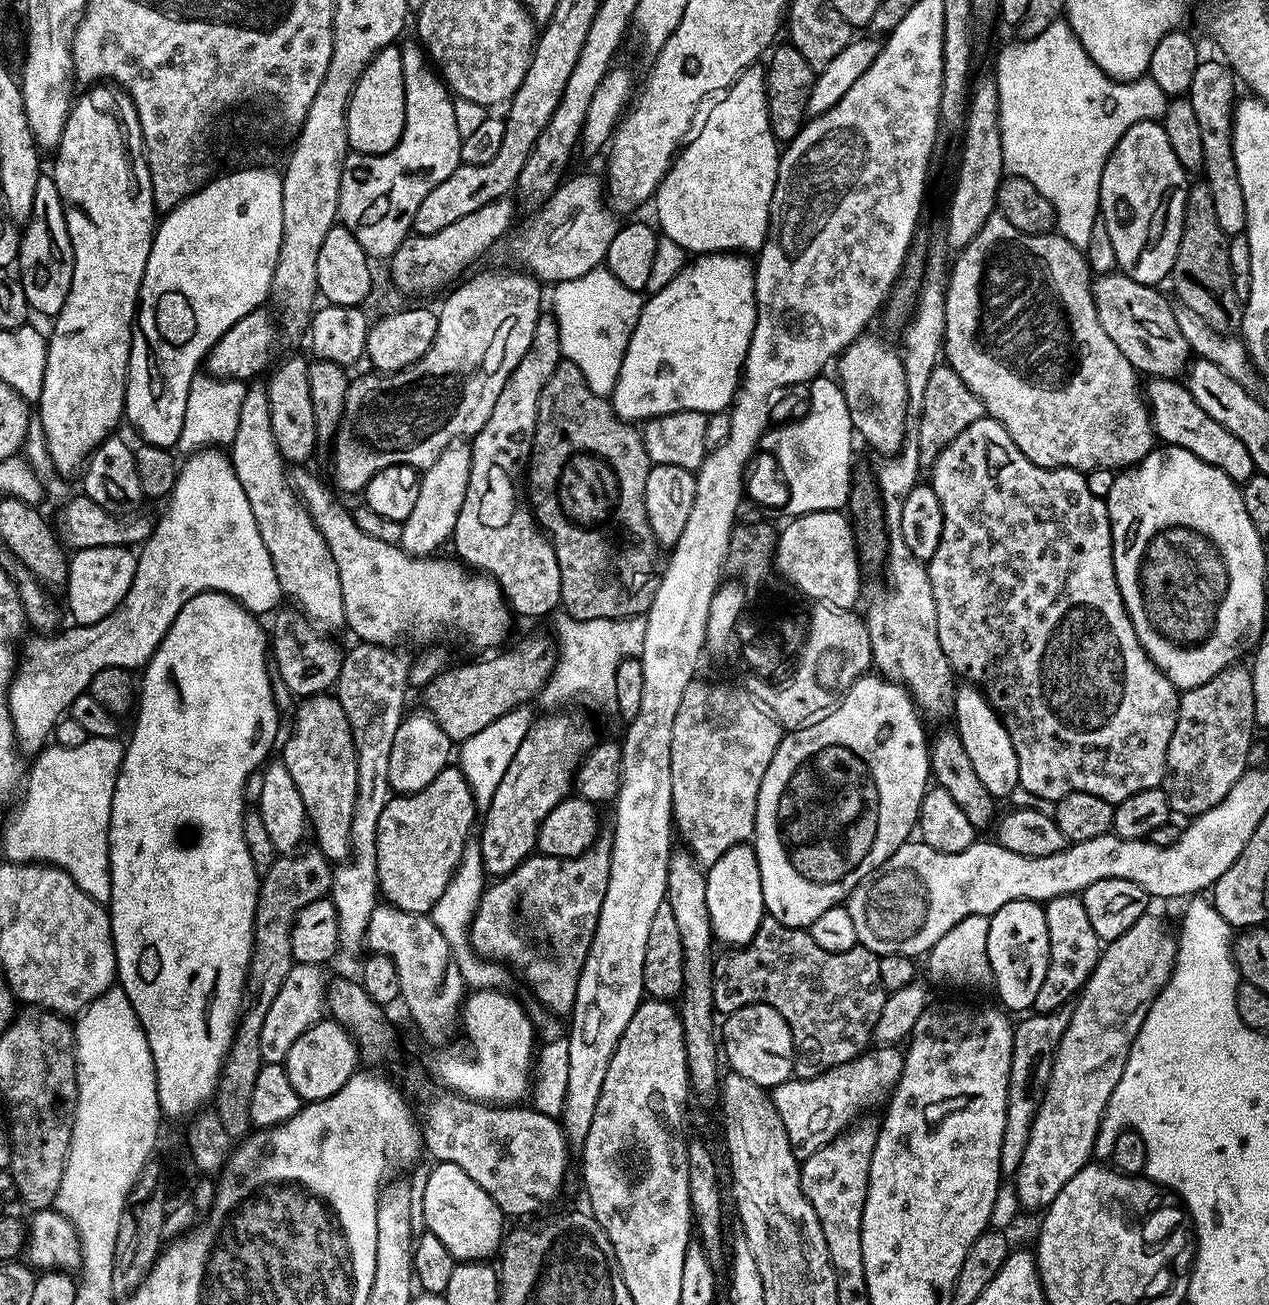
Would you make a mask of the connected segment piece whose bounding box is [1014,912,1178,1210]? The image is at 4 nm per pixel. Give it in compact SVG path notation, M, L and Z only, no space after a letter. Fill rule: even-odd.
M1144 913L1129 930L1109 941L1077 995L1066 1034L1056 1051L1048 1089L1035 1105L1036 1117L1020 1156L1014 1187L1021 1209L1047 1209L1058 1190L1093 1159L1096 1135L1110 1094L1126 1070L1134 1038L1153 1002L1168 984L1176 964L1178 940L1154 913Z

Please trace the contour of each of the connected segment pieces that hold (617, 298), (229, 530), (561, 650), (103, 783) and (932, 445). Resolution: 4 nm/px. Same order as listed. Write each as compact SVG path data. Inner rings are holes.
M607 266L590 270L582 274L582 278L570 278L555 285L551 292L550 312L558 326L561 357L574 362L574 366L582 370L582 378L586 378L586 386L590 386L594 394L611 397L622 370L622 358L626 354L630 334L634 334L640 311L644 309L645 297L630 290L630 286L622 286Z
M219 447L203 448L185 460L188 461L180 464L178 482L171 496L167 497L168 509L161 514L160 521L155 521L152 533L139 549L133 588L126 590L126 598L122 598L120 605L106 614L102 622L65 627L59 634L32 634L23 641L16 675L8 687L8 705L14 728L19 733L17 743L21 753L39 753L49 743L56 731L56 723L78 697L91 689L98 670L143 669L154 650L158 650L162 638L166 638L166 630L170 630L174 618L178 618L178 610L182 610L190 598L203 592L225 592L257 618L264 618L267 612L274 611L276 603L282 600L270 550L266 550L266 542L262 542L262 534L258 534L258 522L254 522L246 490L242 490L242 482L238 482L238 474L234 474L231 455Z
M559 613L554 626L558 645L557 661L551 678L538 697L545 709L554 710L574 700L584 700L590 706L603 706L613 713L617 706L614 677L618 666L626 659L639 659L645 646L647 617L626 619L576 620L568 613Z
M89 736L86 742L82 742L82 746L62 746L53 743L51 746L45 747L43 751L35 757L36 762L31 763L30 775L26 780L26 787L23 789L24 801L20 804L20 809L16 812L16 820L12 820L8 824L8 829L4 832L4 856L5 861L13 864L47 864L54 868L61 868L66 874L70 874L70 878L74 878L74 882L88 897L97 900L98 903L105 906L112 903L112 871L108 869L108 831L110 830L110 810L112 809L112 799L114 798L114 786L116 779L120 773L120 763L124 757L125 745L119 739L111 740L110 738L98 738L97 736Z
M941 362L936 365L934 370L930 370L930 379L926 386L926 395L923 396L920 403L920 414L914 424L914 435L918 442L920 451L920 467L924 470L931 470L936 464L938 454L966 430L966 426L974 426L974 422L985 419L986 413L982 402L958 378L958 374L947 362ZM917 423L917 424L916 424Z

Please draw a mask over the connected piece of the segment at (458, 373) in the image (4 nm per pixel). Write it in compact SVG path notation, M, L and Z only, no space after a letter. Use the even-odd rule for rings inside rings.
M523 270L504 271L508 272L480 272L477 276L469 275L467 279L457 283L447 293L449 296L445 298L444 305L438 308L438 330L434 342L430 346L430 350L426 350L426 354L422 354L418 363L406 366L397 372L360 376L357 380L355 377L349 383L342 418L336 428L336 435L330 444L330 447L332 447L332 472L336 475L337 485L335 484L335 487L341 493L343 493L342 491L356 492L356 494L363 493L365 486L370 482L370 478L374 478L374 474L378 474L378 470L386 466L409 464L411 468L417 470L429 468L435 462L435 459L457 438L471 438L476 435L478 430L482 430L482 426L486 426L486 418L490 418L490 410L494 410L494 402L498 402L498 394L502 392L502 386L506 386L506 378L510 378L514 366L518 366L518 362L522 362L522 354L526 354L526 350L530 350L530 341L534 339L534 326L540 321L542 315L542 309L540 309L541 285L536 277L529 276Z

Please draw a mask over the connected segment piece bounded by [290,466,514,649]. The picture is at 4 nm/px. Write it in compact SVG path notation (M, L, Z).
M291 469L292 488L328 544L334 566L338 566L344 622L357 641L392 646L407 632L416 640L428 640L443 628L453 628L476 648L501 647L514 613L496 580L465 566L459 559L443 560L440 554L412 556L399 544L362 534L350 512L336 501L337 493L306 469Z

